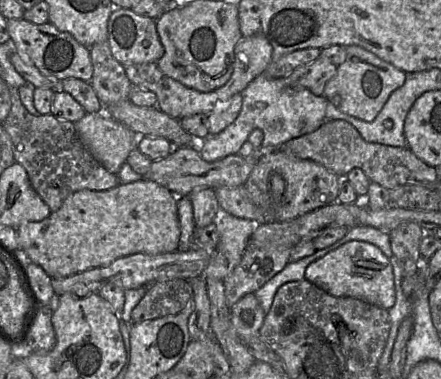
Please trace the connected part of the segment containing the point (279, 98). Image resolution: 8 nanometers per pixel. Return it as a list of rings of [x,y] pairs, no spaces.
[[[264,74],[256,77],[241,92],[242,106],[236,120],[216,135],[207,136],[200,145],[199,156],[206,162],[215,162],[229,155],[238,154],[253,130],[259,129],[264,138],[259,153],[277,150],[285,142],[317,130],[326,120],[328,101],[315,96],[307,89],[293,89],[284,84],[283,78],[270,78]]]

